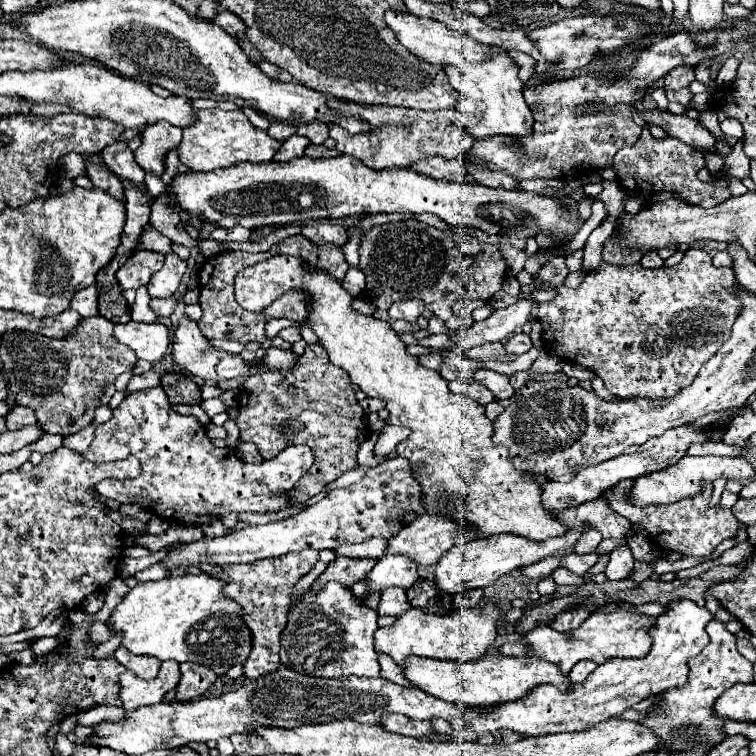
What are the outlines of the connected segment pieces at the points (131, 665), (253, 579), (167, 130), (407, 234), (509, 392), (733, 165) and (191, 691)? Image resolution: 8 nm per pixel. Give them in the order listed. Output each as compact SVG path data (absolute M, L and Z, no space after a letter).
M118 648L114 652L116 660L126 666L128 670L132 670L138 678L144 678L144 680L150 680L150 678L156 678L158 676L158 668L160 668L160 660L156 658L150 658L150 656L132 656L130 652L124 652L124 648Z
M288 552L278 558L264 558L250 564L224 564L220 566L222 574L212 574L214 578L224 580L224 594L242 606L242 618L252 634L252 652L244 662L244 676L258 678L262 674L274 672L280 666L280 632L284 630L290 606L292 586L312 570L318 562L316 552Z
M152 124L142 132L142 144L134 152L138 166L144 172L154 172L162 176L164 172L164 158L170 150L178 148L182 140L182 130L172 124Z
M402 220L402 222L388 222L382 226L374 226L372 230L364 232L360 240L360 264L358 268L366 276L366 290L374 296L370 298L376 306L376 318L388 320L388 308L396 300L408 300L408 298L420 298L426 308L440 318L450 330L470 326L472 310L478 306L484 306L498 290L502 290L504 278L506 278L506 260L500 254L498 246L480 242L474 236L462 236L452 234L444 230L436 230L428 224L422 224L418 220Z
M480 370L480 372L476 372L474 380L480 380L486 388L490 388L490 392L498 400L506 400L506 398L514 396L514 388L510 386L506 374L498 374L494 370Z
M741 138L733 147L732 154L725 159L724 168L719 175L712 176L714 179L726 179L728 176L743 179L750 176L750 159L745 155Z
M180 664L180 684L176 688L176 700L178 702L190 702L202 696L214 682L216 674L200 664Z

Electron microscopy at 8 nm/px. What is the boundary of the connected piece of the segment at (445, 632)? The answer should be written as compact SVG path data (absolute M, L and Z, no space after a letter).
M486 602L482 608L474 610L454 610L452 616L432 616L410 608L396 624L388 628L378 628L374 632L376 652L388 654L400 668L404 668L408 656L424 656L436 660L454 660L454 662L472 662L482 658L496 640L496 624L500 620L500 610L496 604Z

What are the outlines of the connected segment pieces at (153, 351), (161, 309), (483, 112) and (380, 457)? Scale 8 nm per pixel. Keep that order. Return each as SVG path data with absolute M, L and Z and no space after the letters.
M140 322L116 324L114 338L120 344L132 348L138 358L148 360L148 362L162 360L168 346L170 346L168 328L160 322L154 322L154 324L140 324Z
M152 298L150 300L150 308L158 314L158 316L170 316L176 308L176 298Z
M492 56L484 64L468 66L468 68L444 68L450 84L460 92L456 102L456 110L468 116L466 132L474 140L490 138L490 136L530 136L532 134L532 112L524 102L522 90L524 84L518 80L518 66L508 60L508 56Z
M386 424L384 430L378 436L376 446L374 446L374 458L376 458L376 462L382 464L390 454L394 454L398 442L404 440L404 436L408 436L408 428Z

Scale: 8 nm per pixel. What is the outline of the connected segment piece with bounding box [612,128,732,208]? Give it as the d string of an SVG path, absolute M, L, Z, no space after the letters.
M644 128L642 136L640 136L640 140L636 144L622 148L614 156L612 168L616 170L618 184L630 196L636 196L636 198L648 202L652 196L656 196L660 192L674 192L676 198L686 202L686 204L694 204L694 206L702 206L702 208L712 208L712 206L718 206L724 200L732 198L732 192L730 192L728 186L726 188L716 188L714 184L702 182L696 176L696 172L704 164L706 162L704 162L702 152L696 152L694 148L688 148L682 140L670 136L658 139L650 136L648 128Z

